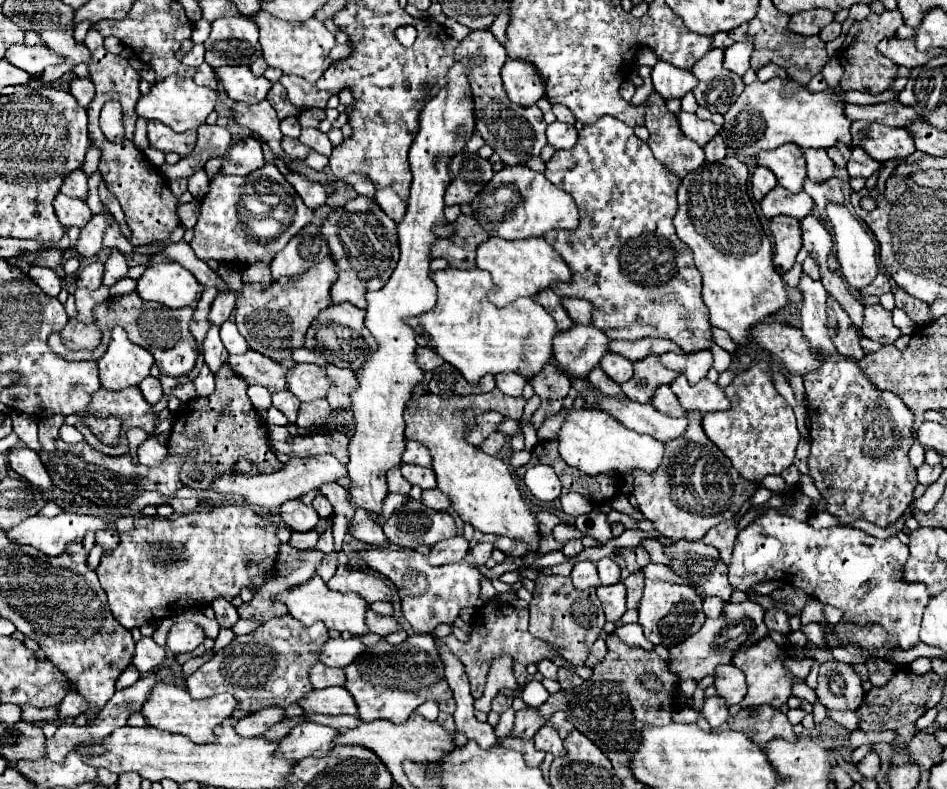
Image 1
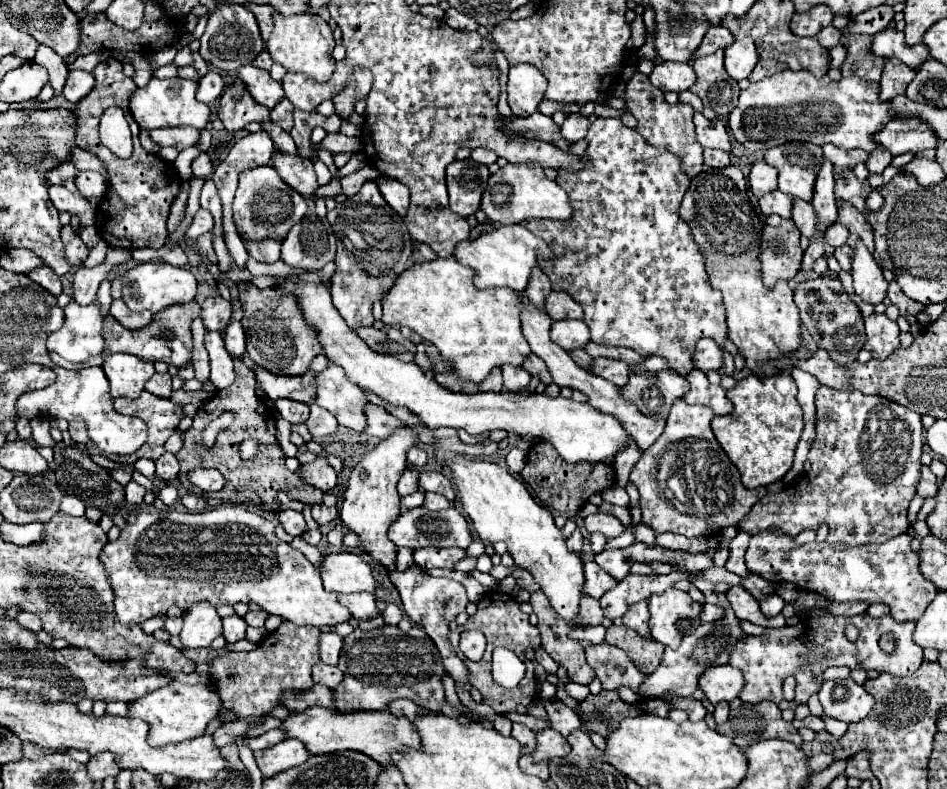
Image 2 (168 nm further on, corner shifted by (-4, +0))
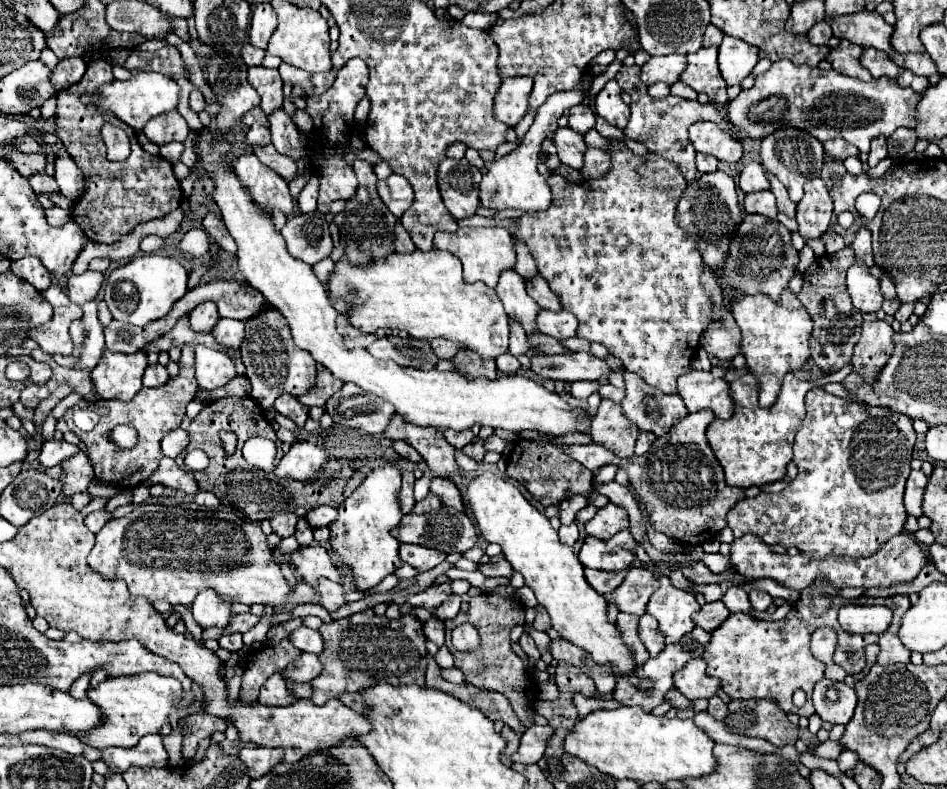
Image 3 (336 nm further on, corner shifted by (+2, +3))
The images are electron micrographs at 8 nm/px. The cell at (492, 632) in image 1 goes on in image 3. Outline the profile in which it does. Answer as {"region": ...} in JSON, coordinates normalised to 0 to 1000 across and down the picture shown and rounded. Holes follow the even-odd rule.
{"region":[[[515,750],[498,755],[494,766],[496,766],[496,771],[492,776],[484,776],[484,781],[479,786],[469,788],[469,793],[471,793],[471,821],[482,834],[479,844],[490,852],[492,864],[496,864],[498,869],[532,880],[539,887],[545,907],[549,910],[549,915],[553,920],[562,920],[564,918],[562,907],[564,907],[564,890],[566,890],[566,864],[558,859],[551,837],[543,829],[543,824],[539,819],[541,796],[553,791],[553,773],[551,773],[553,768],[543,758],[532,758],[532,755],[515,753]],[[490,788],[496,788],[507,801],[509,814],[507,814],[507,821],[501,824],[501,826],[484,826],[475,816],[477,796],[482,796],[484,791],[490,791]]]}

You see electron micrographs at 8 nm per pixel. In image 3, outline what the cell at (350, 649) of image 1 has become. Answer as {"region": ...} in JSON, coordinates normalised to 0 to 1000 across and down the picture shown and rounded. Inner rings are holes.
{"region":[[[323,793],[308,801],[308,814],[319,826],[329,826],[334,831],[340,829],[340,821],[342,821],[342,811],[340,811],[338,801],[329,798],[329,796],[323,796]]]}

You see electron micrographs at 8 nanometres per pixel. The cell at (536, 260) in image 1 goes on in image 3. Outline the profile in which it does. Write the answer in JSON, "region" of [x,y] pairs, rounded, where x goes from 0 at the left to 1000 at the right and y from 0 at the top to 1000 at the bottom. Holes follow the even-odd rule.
{"region":[[[515,286],[515,289],[486,289],[484,294],[463,294],[458,299],[460,314],[482,322],[490,335],[490,355],[492,357],[513,357],[517,365],[526,360],[526,350],[532,342],[543,340],[545,335],[545,319],[543,319],[543,304],[539,294],[530,286]]]}

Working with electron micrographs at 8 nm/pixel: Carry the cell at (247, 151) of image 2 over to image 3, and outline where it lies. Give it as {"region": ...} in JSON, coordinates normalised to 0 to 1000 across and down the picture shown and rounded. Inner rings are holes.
{"region":[[[268,157],[260,170],[260,180],[258,180],[256,190],[264,190],[268,185],[281,185],[281,183],[285,183],[285,165],[281,160]]]}

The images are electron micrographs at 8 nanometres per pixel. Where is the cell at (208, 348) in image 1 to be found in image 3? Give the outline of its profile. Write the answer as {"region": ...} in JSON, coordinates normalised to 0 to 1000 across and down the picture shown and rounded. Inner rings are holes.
{"region":[[[215,436],[207,439],[207,482],[211,492],[226,494],[241,487],[249,477],[247,459],[241,449],[220,441]]]}

